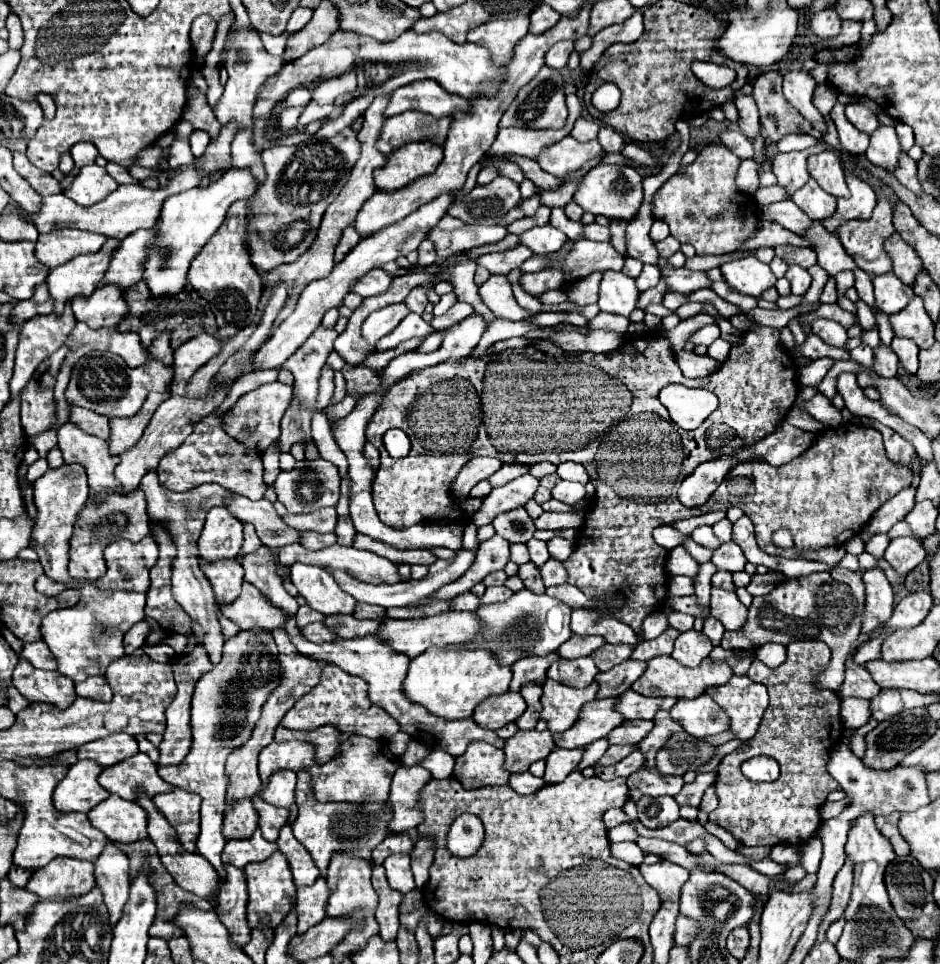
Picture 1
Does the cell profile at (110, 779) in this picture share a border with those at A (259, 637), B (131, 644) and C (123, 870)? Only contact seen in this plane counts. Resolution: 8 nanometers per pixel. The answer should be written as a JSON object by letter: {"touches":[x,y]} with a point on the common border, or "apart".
{"A":{"touches":[163,779]},"B":"apart","C":"apart"}

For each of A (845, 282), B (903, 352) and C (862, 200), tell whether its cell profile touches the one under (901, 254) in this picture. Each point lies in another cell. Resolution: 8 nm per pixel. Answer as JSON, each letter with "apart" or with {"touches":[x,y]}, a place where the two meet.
{"A":"apart","B":"apart","C":"apart"}

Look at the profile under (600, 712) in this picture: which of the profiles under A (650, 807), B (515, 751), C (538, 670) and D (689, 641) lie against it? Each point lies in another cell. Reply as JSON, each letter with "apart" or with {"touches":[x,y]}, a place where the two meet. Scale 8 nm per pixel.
{"A":"apart","B":{"touches":[553,740]},"C":"apart","D":"apart"}

